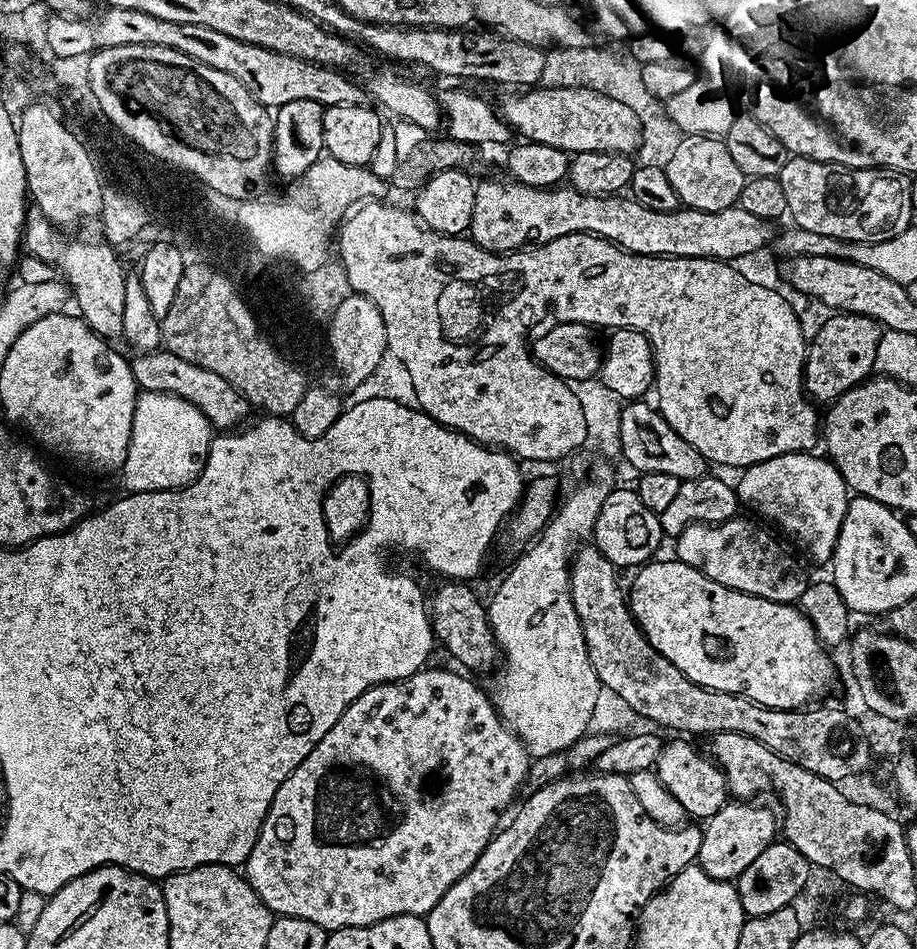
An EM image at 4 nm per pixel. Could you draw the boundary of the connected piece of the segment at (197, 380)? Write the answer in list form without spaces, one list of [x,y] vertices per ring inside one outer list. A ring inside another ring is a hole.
[[[167,350],[136,352],[133,357],[130,363],[137,389],[170,394],[198,406],[209,425],[216,430],[232,430],[247,421],[244,419],[250,413],[249,402],[243,394],[234,390],[234,386],[230,386],[230,382],[226,382],[226,378],[218,378],[218,374],[202,370],[202,366],[194,366],[194,362],[186,362],[186,358],[178,358],[178,354]]]

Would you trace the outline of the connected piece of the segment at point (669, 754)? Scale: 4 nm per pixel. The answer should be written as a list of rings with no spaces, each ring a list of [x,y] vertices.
[[[672,739],[676,740],[660,745],[660,753],[654,765],[655,774],[662,782],[662,786],[666,786],[666,790],[670,790],[670,794],[674,794],[678,802],[682,802],[685,813],[689,817],[697,816],[697,821],[706,821],[714,814],[718,814],[718,810],[722,810],[724,804],[729,803],[730,793],[724,777],[724,769],[712,759],[711,755],[704,753],[703,756],[692,745],[695,743],[691,739]]]

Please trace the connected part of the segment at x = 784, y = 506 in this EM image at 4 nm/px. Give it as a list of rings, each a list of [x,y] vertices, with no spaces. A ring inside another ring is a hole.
[[[791,452],[754,463],[743,469],[739,476],[735,489],[741,505],[746,504],[764,516],[765,521],[774,522],[794,541],[802,542],[814,561],[824,565],[831,561],[845,520],[850,492],[830,460],[822,456],[818,458],[813,453]]]

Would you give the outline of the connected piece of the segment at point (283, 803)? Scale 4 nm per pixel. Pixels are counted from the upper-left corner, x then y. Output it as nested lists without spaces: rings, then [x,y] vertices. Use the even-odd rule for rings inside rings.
[[[425,667],[419,672],[415,672],[410,678],[405,680],[389,680],[386,684],[379,684],[370,690],[366,690],[363,694],[353,702],[345,712],[340,715],[338,722],[334,722],[334,726],[330,726],[330,730],[316,743],[314,750],[310,750],[310,754],[306,754],[306,758],[299,766],[291,772],[286,778],[286,782],[282,782],[282,786],[278,786],[278,790],[272,799],[270,810],[266,814],[266,818],[260,827],[260,833],[256,839],[254,850],[250,850],[247,860],[242,865],[242,871],[245,872],[246,882],[258,894],[258,898],[268,909],[276,916],[297,916],[306,922],[314,922],[318,926],[322,926],[329,933],[337,932],[340,928],[361,928],[362,926],[370,926],[374,922],[382,922],[386,918],[394,918],[395,916],[423,916],[427,917],[430,910],[434,910],[434,906],[438,906],[438,902],[442,898],[442,894],[446,894],[446,890],[450,890],[450,886],[454,886],[454,882],[458,882],[458,878],[471,870],[474,862],[478,862],[478,858],[482,854],[482,850],[486,850],[486,846],[492,841],[492,837],[496,835],[501,827],[502,819],[500,815],[507,810],[512,804],[512,799],[516,796],[516,791],[524,784],[524,779],[528,776],[528,763],[530,757],[524,751],[524,743],[516,737],[515,732],[508,729],[507,724],[501,720],[496,712],[495,706],[492,704],[492,697],[487,691],[483,692],[478,685],[467,675],[461,674],[459,671],[447,672],[444,668]]]

